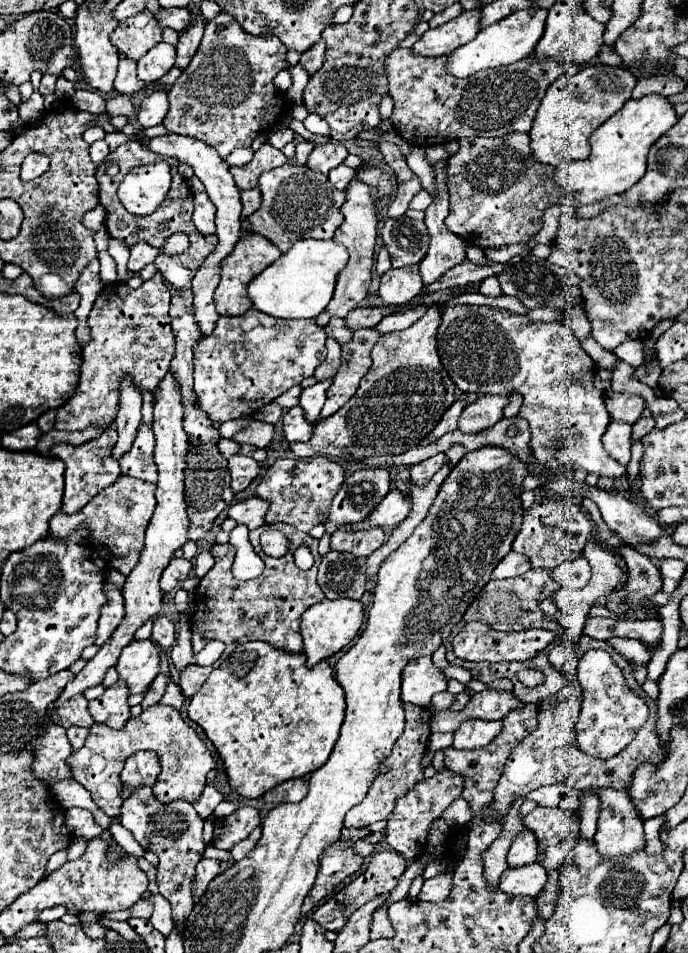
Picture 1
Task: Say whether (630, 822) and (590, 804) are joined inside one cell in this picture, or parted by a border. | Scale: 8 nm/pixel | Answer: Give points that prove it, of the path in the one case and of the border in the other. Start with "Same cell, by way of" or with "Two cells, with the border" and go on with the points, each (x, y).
Two cells, with the border (594, 842), (594, 837), (596, 836), (596, 831), (598, 828), (598, 815), (600, 815), (600, 798), (598, 797), (597, 793)

